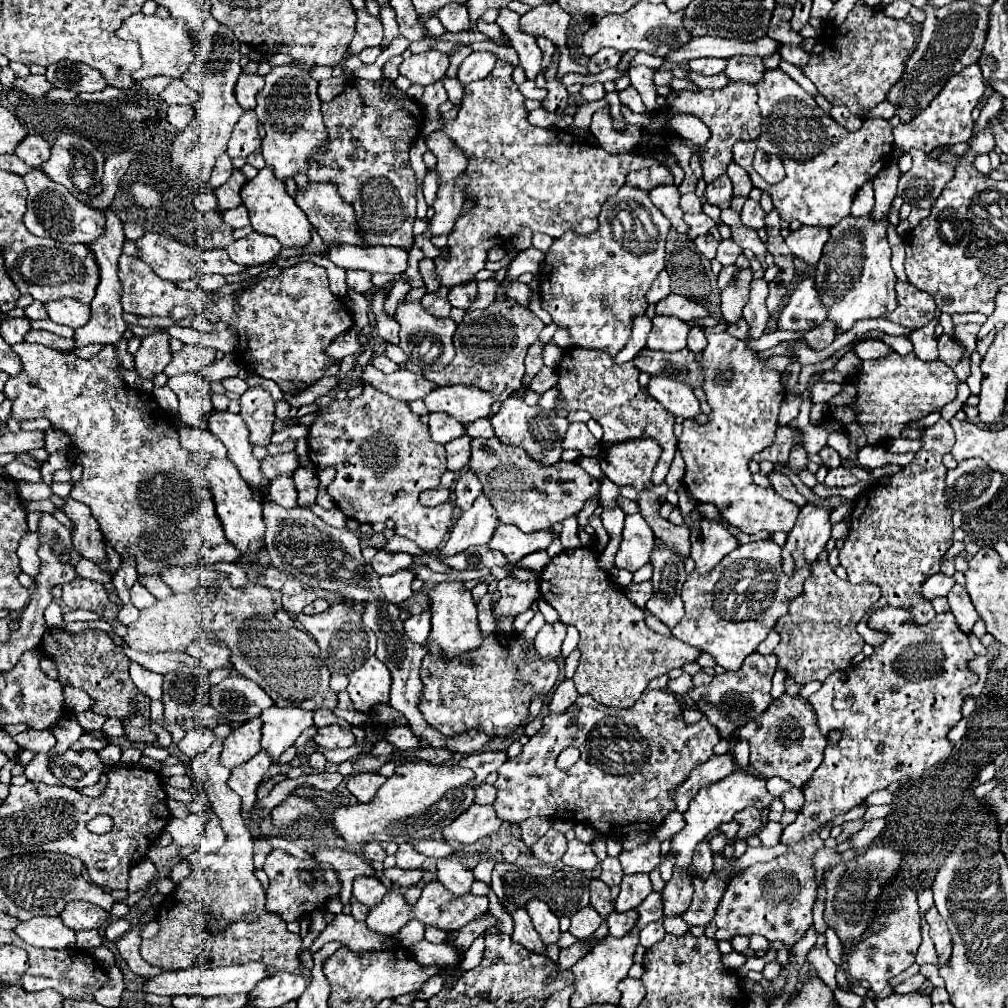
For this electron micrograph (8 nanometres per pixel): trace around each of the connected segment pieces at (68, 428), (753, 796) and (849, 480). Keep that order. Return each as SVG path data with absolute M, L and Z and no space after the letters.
M22 341L20 345L12 345L12 349L20 355L22 359L22 371L14 377L8 379L6 387L4 387L4 395L12 401L12 417L22 423L22 421L28 421L28 419L38 419L38 417L46 417L50 419L52 427L56 429L62 429L64 433L68 433L70 437L70 449L72 449L72 455L74 455L74 463L76 465L82 465L82 479L80 483L74 485L70 497L72 499L78 499L82 503L86 503L90 509L92 509L92 515L96 517L96 521L100 523L100 529L104 533L104 539L106 543L110 543L120 559L134 559L136 561L136 571L140 577L144 575L160 575L164 569L168 567L198 567L198 565L204 565L208 569L212 569L218 561L228 561L228 563L234 563L240 559L240 551L236 551L236 547L232 547L232 543L228 543L228 539L224 537L224 531L222 531L222 523L220 519L216 519L216 511L212 507L212 495L208 495L208 487L204 483L204 465L198 465L190 459L190 453L180 445L178 441L178 427L174 425L176 423L176 417L166 413L158 403L156 399L146 393L146 391L136 391L132 387L126 385L124 377L120 375L120 369L122 365L118 363L118 355L116 355L116 345L104 345L102 351L92 357L92 359L80 359L76 357L74 353L60 353L60 351L54 351L50 347L44 347L44 345L32 345L32 343L26 343Z
M734 771L732 775L724 777L720 783L712 783L706 789L702 789L688 805L688 811L684 813L684 829L680 833L676 833L670 839L670 853L666 855L666 859L674 859L674 865L680 869L688 869L692 865L692 855L696 845L718 825L732 821L734 813L746 807L758 807L764 809L774 801L774 795L768 793L766 789L766 779L760 779L756 775L750 775L746 771Z
M836 467L836 469L830 469L826 479L824 479L824 485L834 489L834 487L848 487L848 485L854 485L856 479L852 477L852 473L844 467Z

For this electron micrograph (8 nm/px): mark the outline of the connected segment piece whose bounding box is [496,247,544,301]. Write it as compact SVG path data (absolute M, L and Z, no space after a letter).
M530 247L526 251L520 251L512 259L512 263L508 265L508 269L506 269L506 279L498 287L496 301L506 299L506 289L512 285L512 281L516 281L522 273L538 273L542 269L542 263L544 263L544 253L538 251L536 247Z

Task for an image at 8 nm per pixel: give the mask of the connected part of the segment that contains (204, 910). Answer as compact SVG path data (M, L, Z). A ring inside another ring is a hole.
M216 737L204 753L192 759L190 771L192 779L206 789L210 805L222 821L222 829L228 835L226 847L216 853L195 851L188 856L190 875L158 905L156 917L162 923L162 931L152 939L142 941L140 953L150 965L164 971L188 967L208 969L246 961L262 961L272 967L272 973L282 969L294 971L300 967L296 951L300 949L302 939L298 933L288 931L280 917L268 915L264 907L266 897L260 881L254 877L252 833L242 819L240 797L226 785L230 771L218 761L222 743L224 737Z

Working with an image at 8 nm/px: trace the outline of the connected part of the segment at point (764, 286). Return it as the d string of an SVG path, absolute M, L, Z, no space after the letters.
M752 279L748 303L744 307L744 319L750 327L750 335L756 339L766 331L770 319L770 313L766 309L766 295L768 295L768 283L764 279Z

